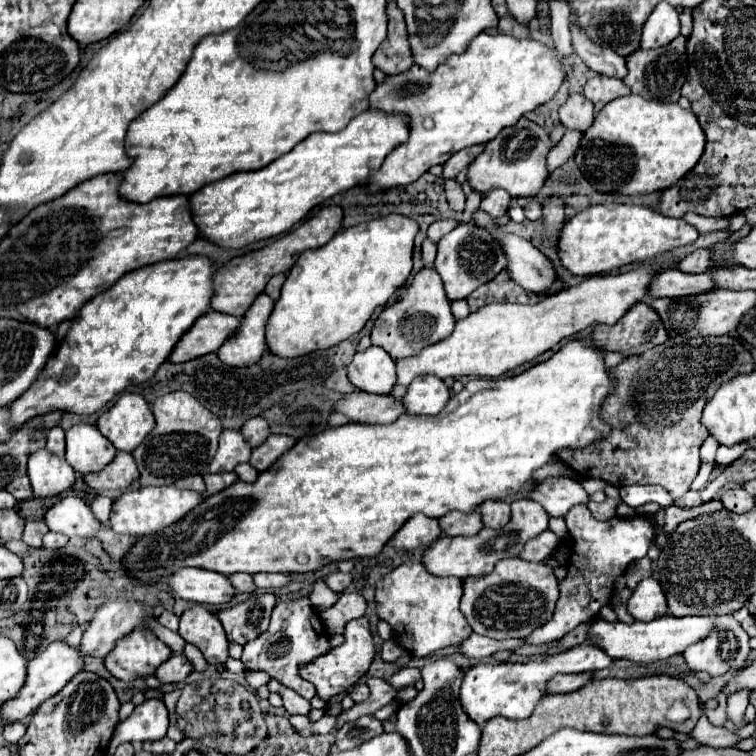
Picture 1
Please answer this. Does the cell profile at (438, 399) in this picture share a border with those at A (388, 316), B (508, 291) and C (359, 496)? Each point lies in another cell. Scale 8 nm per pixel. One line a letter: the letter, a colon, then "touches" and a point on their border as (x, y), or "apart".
A: apart
B: apart
C: touches (429, 415)

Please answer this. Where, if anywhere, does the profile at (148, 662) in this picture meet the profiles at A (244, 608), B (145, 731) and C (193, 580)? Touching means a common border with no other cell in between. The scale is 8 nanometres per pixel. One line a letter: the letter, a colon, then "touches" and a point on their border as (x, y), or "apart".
A: apart
B: apart
C: apart

